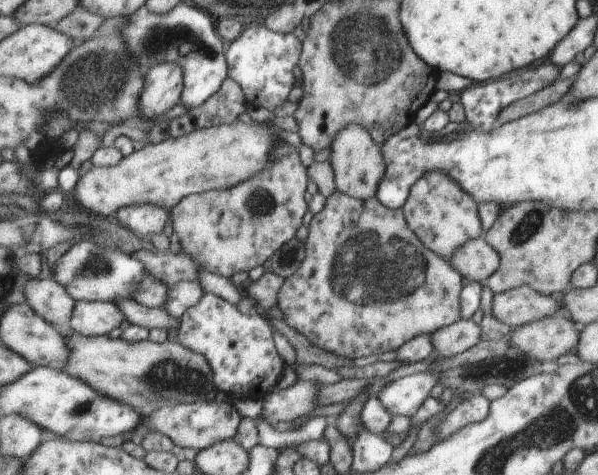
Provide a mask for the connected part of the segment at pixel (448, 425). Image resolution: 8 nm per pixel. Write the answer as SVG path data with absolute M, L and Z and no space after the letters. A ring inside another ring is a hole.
M479 392L474 394L474 397L460 403L439 422L433 434L436 436L435 443L439 443L439 441L447 439L449 435L453 435L455 431L459 431L471 423L479 423L487 417L489 405L491 405L490 399Z

